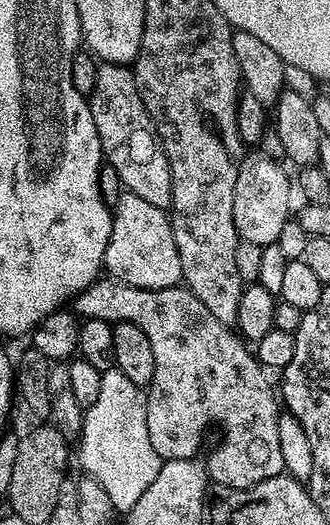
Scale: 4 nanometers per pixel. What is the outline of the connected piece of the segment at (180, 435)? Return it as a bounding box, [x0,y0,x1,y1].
[71,277,285,491]

